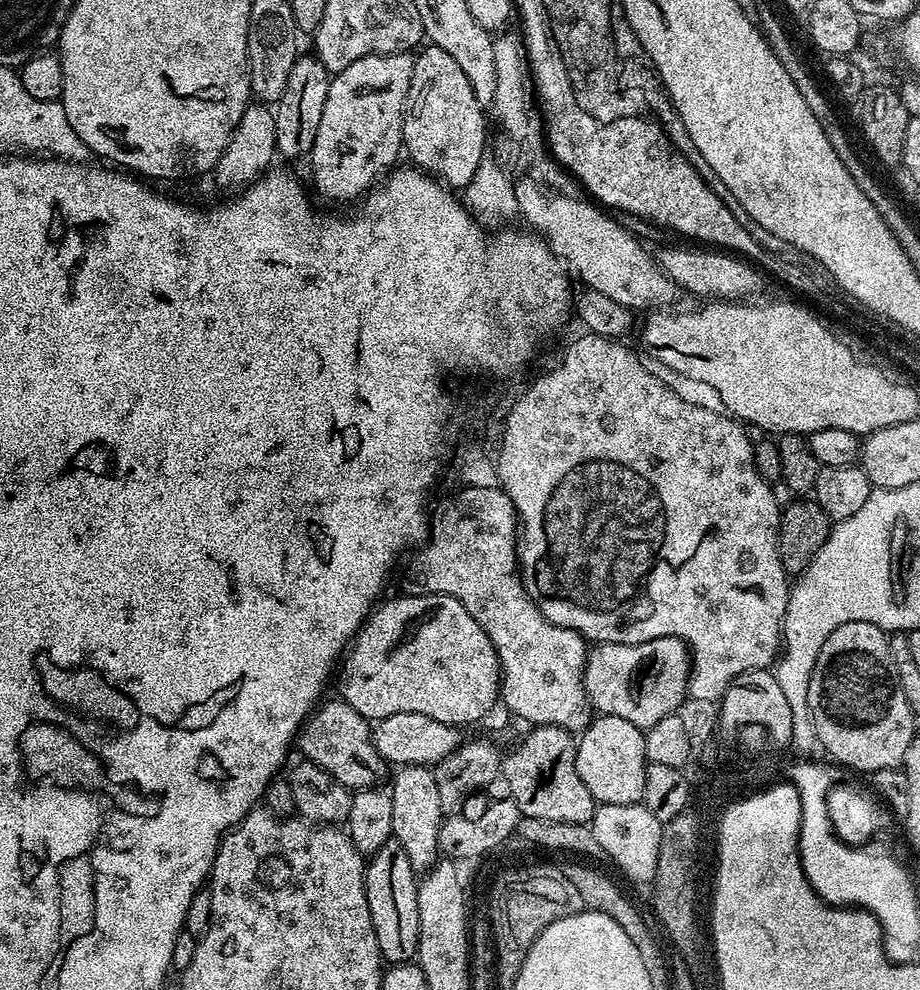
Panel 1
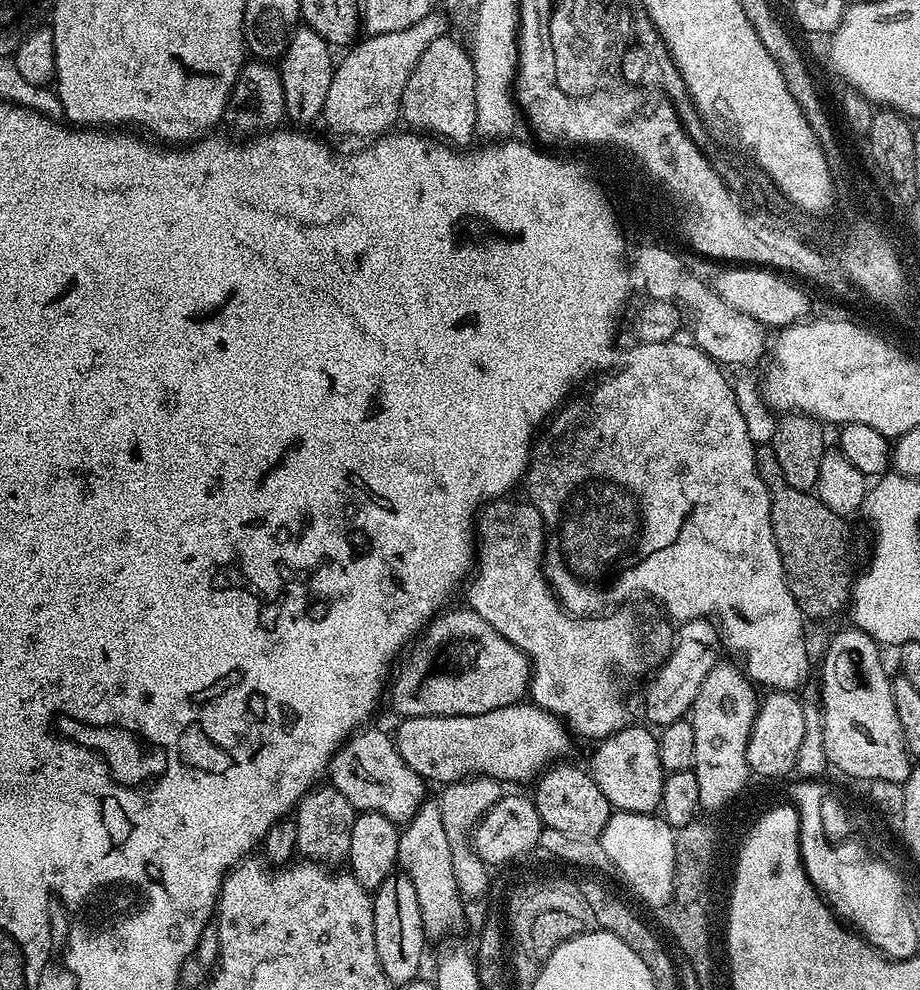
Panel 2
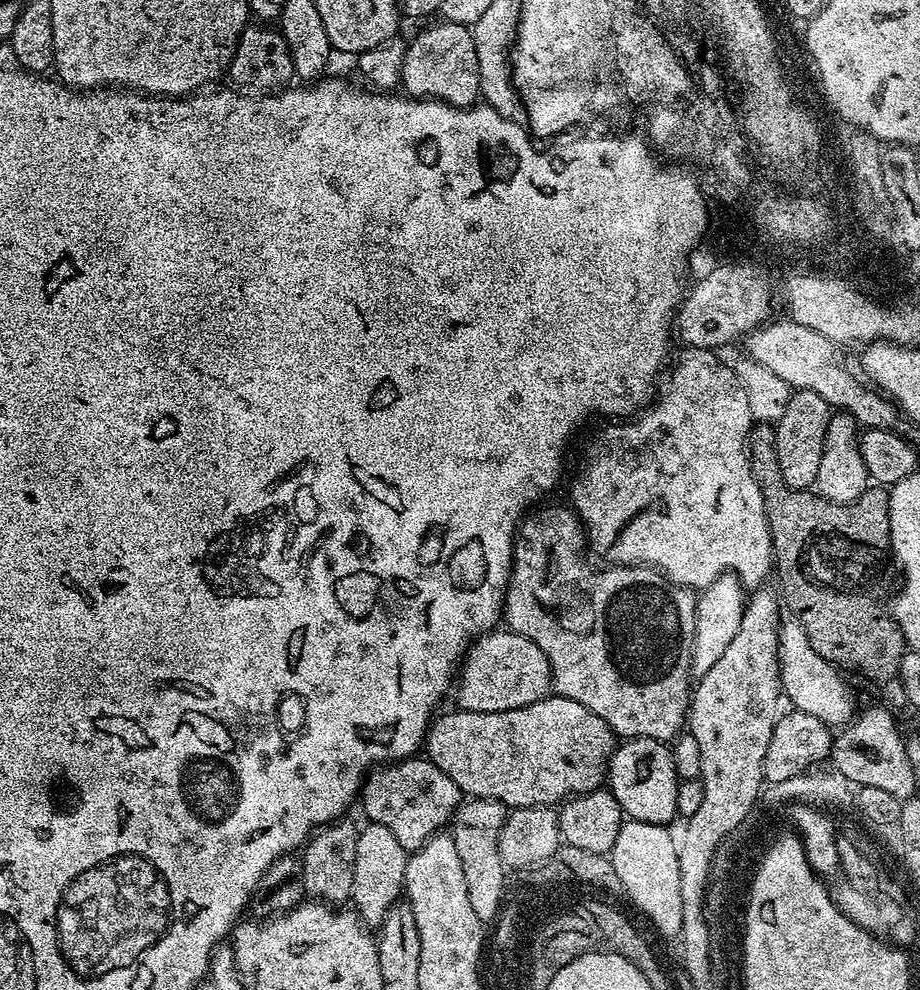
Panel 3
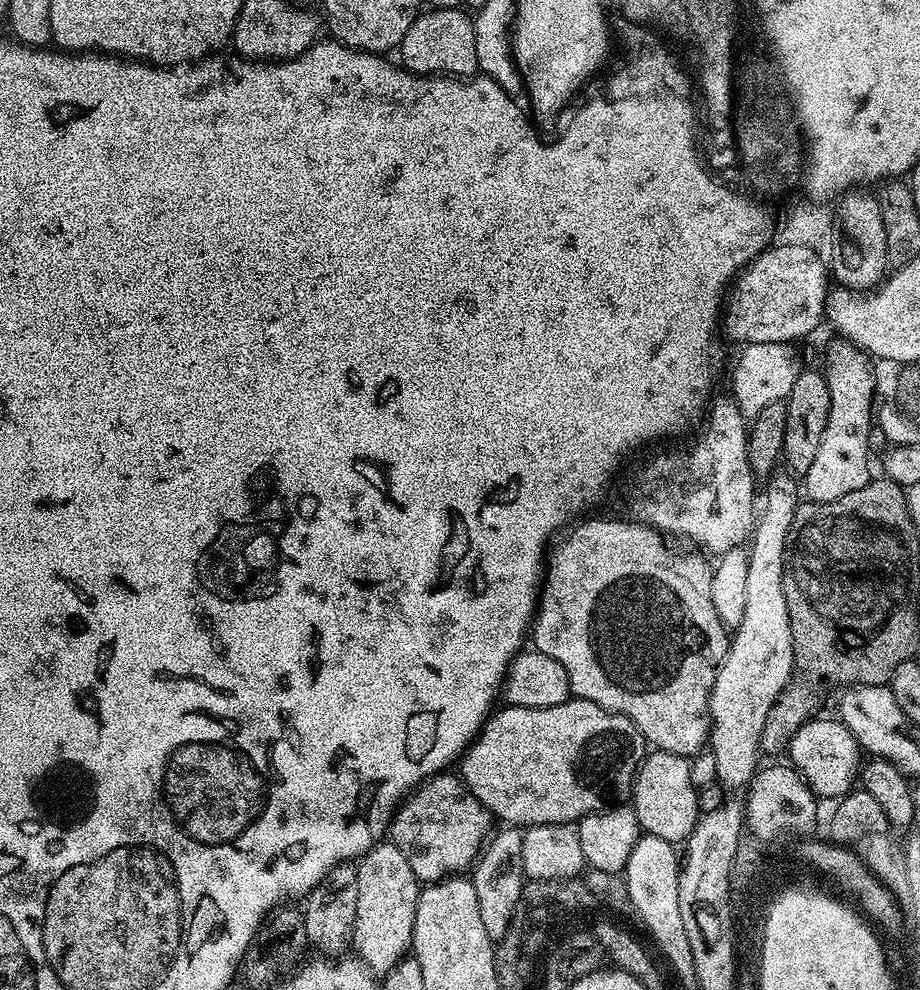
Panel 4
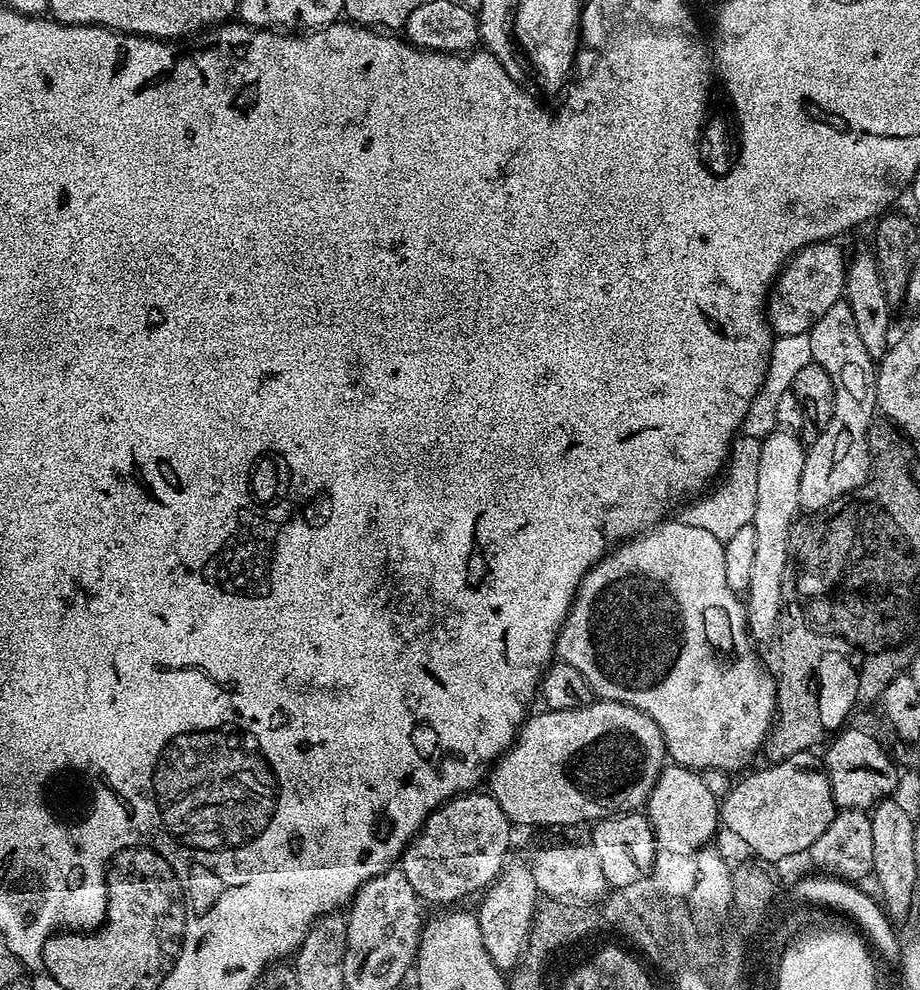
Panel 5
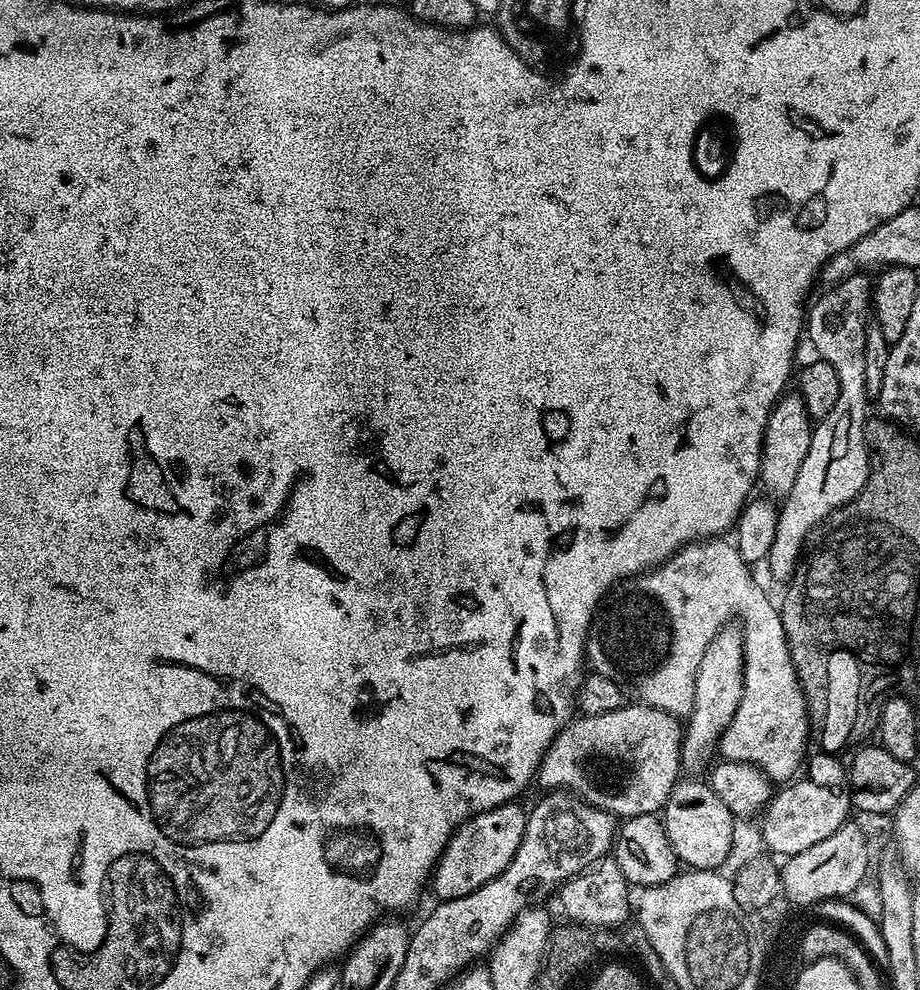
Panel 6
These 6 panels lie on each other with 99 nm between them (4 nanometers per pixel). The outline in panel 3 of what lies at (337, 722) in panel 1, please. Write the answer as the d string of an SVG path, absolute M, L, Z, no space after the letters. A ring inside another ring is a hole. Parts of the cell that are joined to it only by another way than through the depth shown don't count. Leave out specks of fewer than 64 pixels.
M409 758L377 767L368 773L362 789L362 804L367 819L373 824L386 826L394 838L408 853L413 853L449 827L457 808L462 803L462 793L458 786L434 762L426 758Z

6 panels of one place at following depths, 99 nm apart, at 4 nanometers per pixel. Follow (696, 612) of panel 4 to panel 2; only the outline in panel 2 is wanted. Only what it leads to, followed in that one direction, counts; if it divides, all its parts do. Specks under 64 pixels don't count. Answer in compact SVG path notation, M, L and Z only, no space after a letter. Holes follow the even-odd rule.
M501 498L480 509L476 525L478 543L474 557L474 575L467 585L466 604L482 619L490 622L490 626L494 626L494 630L498 630L502 638L514 642L514 646L527 654L532 666L531 703L552 712L575 735L577 732L591 742L599 742L630 724L628 708L624 705L623 698L616 693L612 675L616 671L640 672L643 668L659 668L672 653L674 628L671 628L673 625L655 607L646 609L644 613L631 612L630 609L621 607L591 618L577 618L563 611L544 576L544 519L531 502L523 503L515 504L512 498Z

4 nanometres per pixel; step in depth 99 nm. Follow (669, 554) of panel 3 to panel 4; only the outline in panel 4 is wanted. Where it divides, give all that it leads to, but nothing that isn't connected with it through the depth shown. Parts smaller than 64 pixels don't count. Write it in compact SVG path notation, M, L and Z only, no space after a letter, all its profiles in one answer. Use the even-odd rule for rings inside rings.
M732 398L713 399L703 424L704 429L701 430L692 453L683 452L680 448L656 452L641 466L640 473L632 484L632 508L636 511L637 521L652 525L657 532L669 537L681 536L692 544L704 544L705 553L719 554L741 547L751 537L754 517L758 512L757 501L755 504L752 499L755 496L757 499L758 488L756 492L757 481L752 475L752 467L746 454L748 424L736 402Z

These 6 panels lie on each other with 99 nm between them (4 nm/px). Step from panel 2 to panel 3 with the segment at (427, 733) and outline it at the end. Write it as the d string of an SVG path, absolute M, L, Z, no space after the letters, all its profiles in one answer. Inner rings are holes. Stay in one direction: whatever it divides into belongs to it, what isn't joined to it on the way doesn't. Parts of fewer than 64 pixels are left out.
M549 694L544 700L518 710L455 711L449 716L441 715L431 725L426 737L426 759L434 762L446 778L452 779L454 786L458 786L465 797L497 800L511 810L534 805L556 806L573 796L599 792L605 787L612 755L618 747L618 737L609 724L602 722L598 714L586 710L586 706L565 696Z

